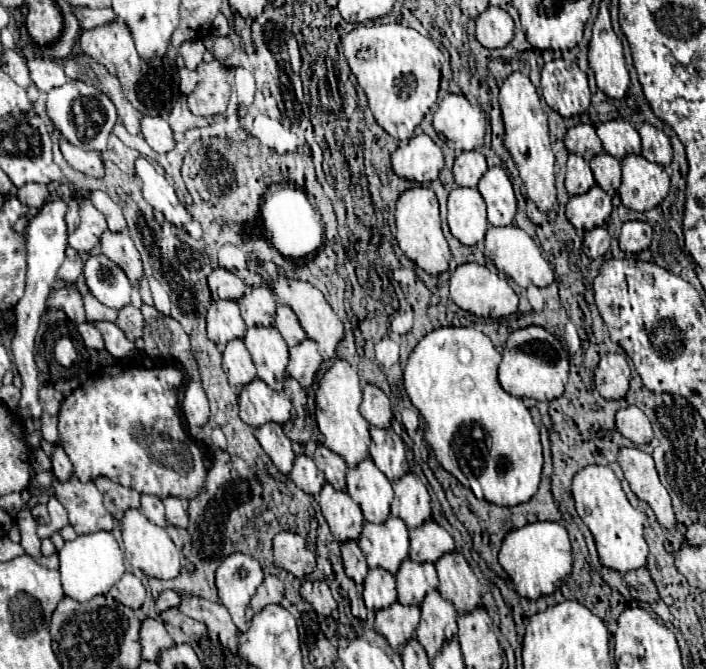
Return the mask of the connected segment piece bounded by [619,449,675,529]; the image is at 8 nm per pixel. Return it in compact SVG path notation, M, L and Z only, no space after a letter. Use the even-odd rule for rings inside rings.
M621 449L619 463L633 493L651 505L657 521L667 529L675 527L671 499L667 489L659 483L653 459L639 449Z

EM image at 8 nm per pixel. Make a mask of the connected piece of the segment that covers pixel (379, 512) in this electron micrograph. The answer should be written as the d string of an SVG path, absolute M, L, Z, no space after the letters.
M363 459L347 471L347 491L359 503L363 517L373 523L385 521L393 499L391 481L377 469L373 459Z

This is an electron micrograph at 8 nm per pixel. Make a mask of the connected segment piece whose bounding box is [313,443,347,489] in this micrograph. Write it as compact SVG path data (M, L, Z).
M319 443L313 459L315 459L317 469L325 473L325 479L329 483L333 483L337 489L345 489L345 469L347 469L347 463L345 463L345 459L341 455L333 453L329 447Z

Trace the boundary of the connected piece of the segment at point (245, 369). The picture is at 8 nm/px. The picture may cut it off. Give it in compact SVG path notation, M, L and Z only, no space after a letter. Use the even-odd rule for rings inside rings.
M233 339L225 345L223 371L227 373L229 385L237 387L237 389L247 385L253 377L257 377L257 373L253 369L253 361L249 357L249 351L245 349L241 339Z

